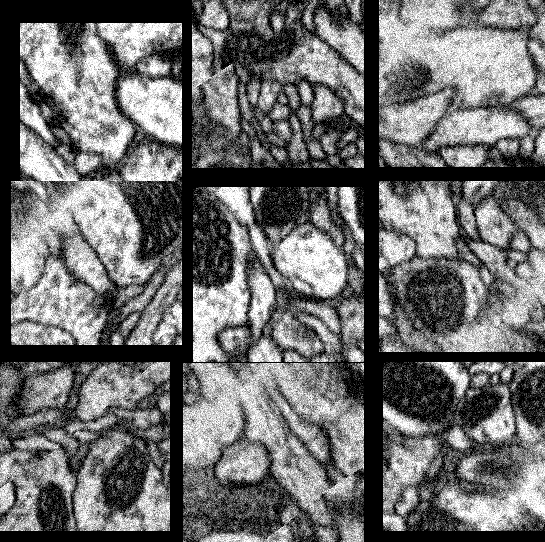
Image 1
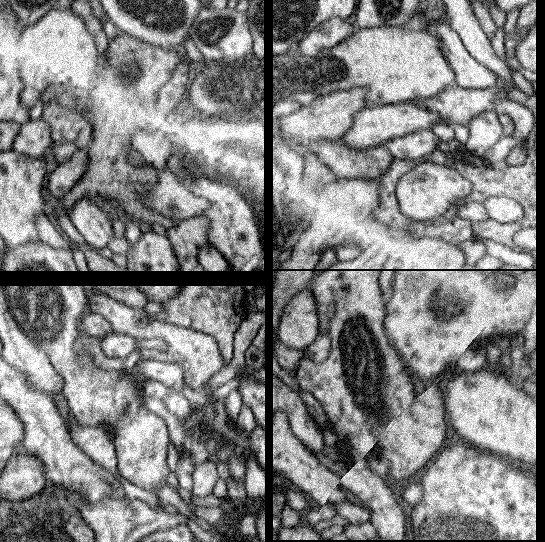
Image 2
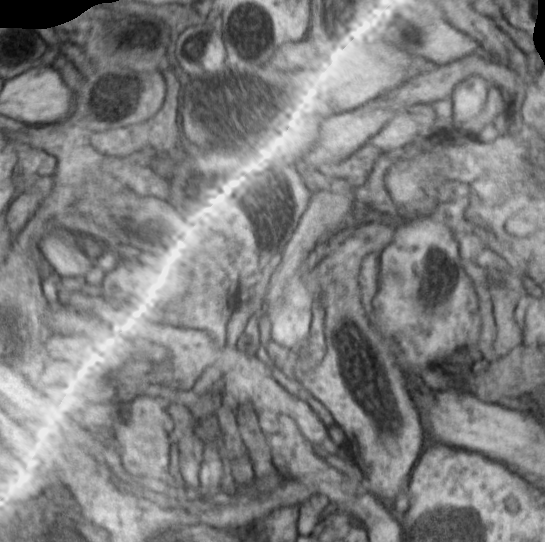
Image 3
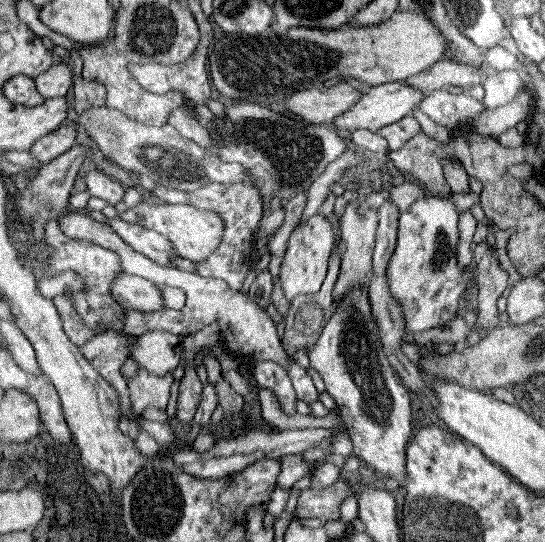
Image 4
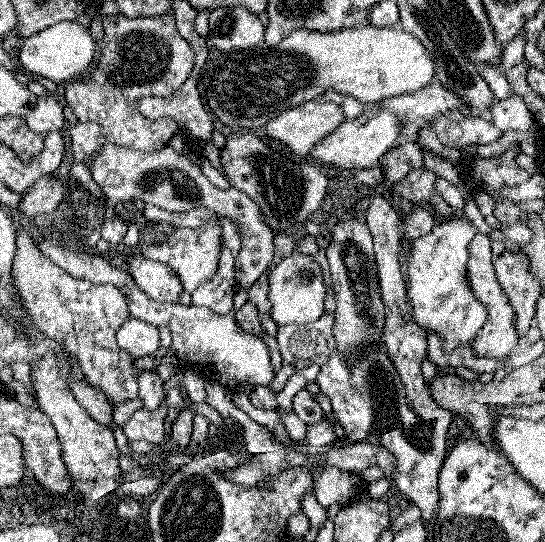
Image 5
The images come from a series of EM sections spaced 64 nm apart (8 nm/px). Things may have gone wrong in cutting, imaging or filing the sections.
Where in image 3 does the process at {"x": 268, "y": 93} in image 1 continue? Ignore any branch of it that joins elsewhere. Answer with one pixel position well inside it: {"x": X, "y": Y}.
{"x": 211, "y": 469}

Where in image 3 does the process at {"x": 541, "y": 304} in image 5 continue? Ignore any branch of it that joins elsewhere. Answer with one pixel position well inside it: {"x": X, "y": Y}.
{"x": 542, "y": 325}

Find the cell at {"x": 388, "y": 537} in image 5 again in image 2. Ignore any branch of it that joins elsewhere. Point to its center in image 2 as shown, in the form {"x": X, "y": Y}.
{"x": 355, "y": 515}

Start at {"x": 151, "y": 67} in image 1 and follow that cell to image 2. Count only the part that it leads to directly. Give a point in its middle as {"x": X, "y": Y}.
{"x": 472, "y": 360}

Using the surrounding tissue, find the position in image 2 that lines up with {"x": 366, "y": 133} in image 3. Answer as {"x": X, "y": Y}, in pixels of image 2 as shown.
{"x": 390, "y": 134}

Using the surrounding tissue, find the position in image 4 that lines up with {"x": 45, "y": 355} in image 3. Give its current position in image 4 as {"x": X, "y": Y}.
{"x": 58, "y": 261}

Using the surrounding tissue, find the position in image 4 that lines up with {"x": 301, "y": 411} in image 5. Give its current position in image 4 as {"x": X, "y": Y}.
{"x": 298, "y": 387}

